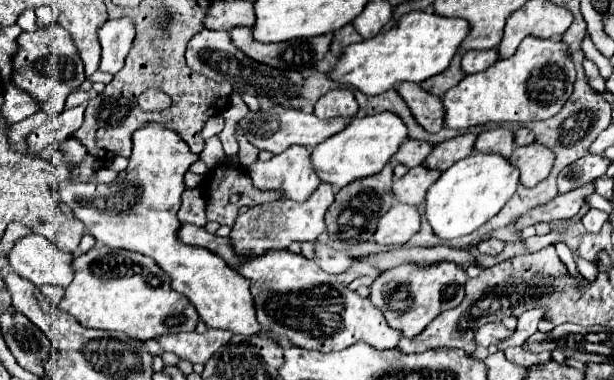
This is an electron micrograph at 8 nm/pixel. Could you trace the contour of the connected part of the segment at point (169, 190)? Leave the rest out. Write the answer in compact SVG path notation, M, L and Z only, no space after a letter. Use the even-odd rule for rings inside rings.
M147 123L133 133L133 155L129 159L129 167L123 173L119 173L119 183L113 181L105 185L97 181L89 181L89 183L69 181L67 185L59 185L59 189L53 191L53 197L55 197L55 203L67 203L73 215L79 221L83 221L85 231L93 235L101 245L143 253L155 259L155 263L159 263L159 267L171 277L171 287L177 293L185 295L195 305L201 321L207 327L225 329L225 331L231 331L233 335L259 335L263 333L263 327L259 325L255 317L255 303L249 291L249 281L243 275L235 273L231 267L227 267L219 255L207 249L201 249L201 247L183 245L177 239L177 229L181 225L177 219L177 211L181 207L181 195L185 191L183 175L187 173L191 163L195 163L197 159L199 155L191 153L191 149L185 145L185 141L175 131L159 123ZM99 201L105 203L105 209L99 207Z

